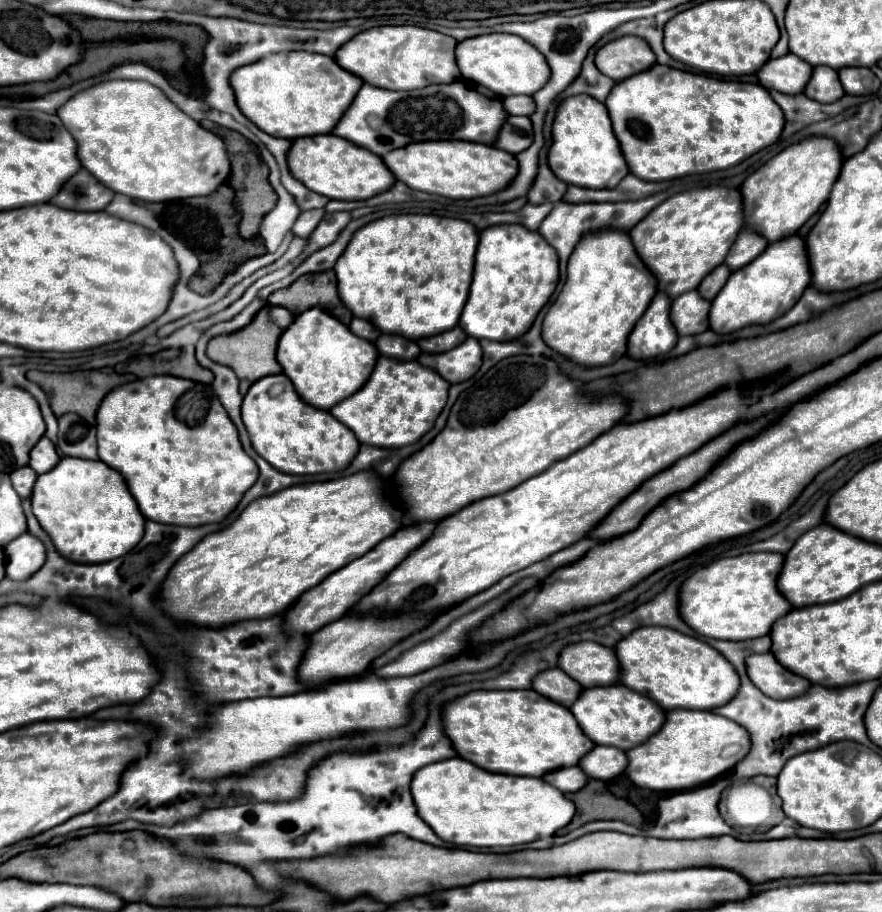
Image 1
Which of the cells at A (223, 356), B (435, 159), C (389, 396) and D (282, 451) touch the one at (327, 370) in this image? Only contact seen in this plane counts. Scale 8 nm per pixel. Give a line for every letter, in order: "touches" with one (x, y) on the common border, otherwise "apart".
A: touches (277, 344)
B: apart
C: touches (360, 387)
D: touches (301, 396)

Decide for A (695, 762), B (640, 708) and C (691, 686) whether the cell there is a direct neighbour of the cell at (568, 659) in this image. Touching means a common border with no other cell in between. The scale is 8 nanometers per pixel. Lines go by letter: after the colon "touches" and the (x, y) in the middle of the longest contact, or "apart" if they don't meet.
A: apart
B: touches (600, 685)
C: touches (618, 662)

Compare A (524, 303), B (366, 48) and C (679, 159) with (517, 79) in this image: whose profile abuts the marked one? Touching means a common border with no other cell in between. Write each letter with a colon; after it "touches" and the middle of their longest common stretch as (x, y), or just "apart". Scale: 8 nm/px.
A: apart
B: touches (455, 62)
C: apart

